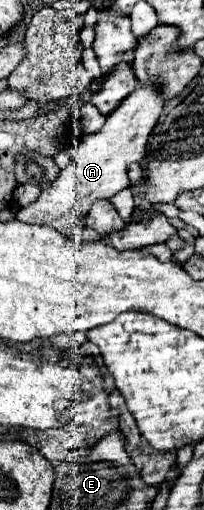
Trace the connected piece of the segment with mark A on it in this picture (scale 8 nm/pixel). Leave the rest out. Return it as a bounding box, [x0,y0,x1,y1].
[16,83,164,237]

